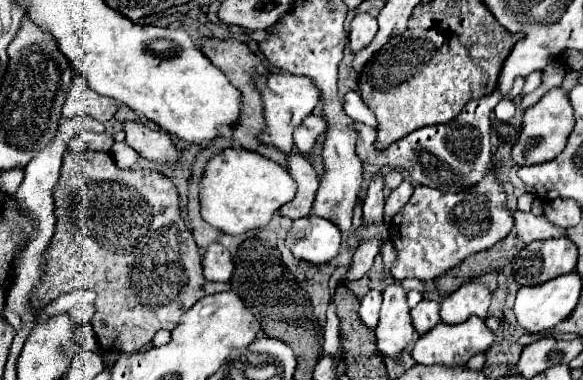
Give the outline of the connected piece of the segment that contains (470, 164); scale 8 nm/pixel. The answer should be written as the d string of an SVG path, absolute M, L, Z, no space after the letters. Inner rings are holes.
M494 92L490 96L484 96L480 100L472 100L456 120L450 120L448 124L436 124L418 128L416 132L396 140L384 150L378 150L374 146L376 130L362 122L354 122L354 128L358 132L356 140L356 154L362 162L374 164L380 168L392 168L408 172L410 178L416 184L440 188L442 192L458 192L468 186L474 186L478 180L484 178L484 174L490 168L492 152L490 152L490 112L496 108L496 104L502 100L500 92Z

